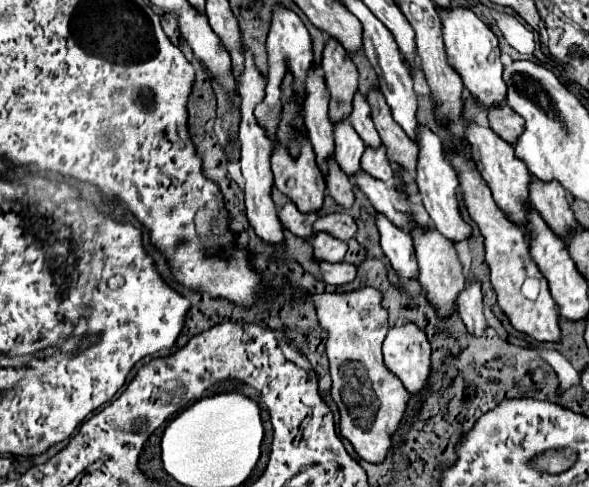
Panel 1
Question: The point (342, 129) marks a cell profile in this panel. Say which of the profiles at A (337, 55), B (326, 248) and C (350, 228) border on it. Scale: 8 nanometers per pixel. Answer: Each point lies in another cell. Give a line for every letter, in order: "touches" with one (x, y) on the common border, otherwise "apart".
A: touches (339, 119)
B: apart
C: apart

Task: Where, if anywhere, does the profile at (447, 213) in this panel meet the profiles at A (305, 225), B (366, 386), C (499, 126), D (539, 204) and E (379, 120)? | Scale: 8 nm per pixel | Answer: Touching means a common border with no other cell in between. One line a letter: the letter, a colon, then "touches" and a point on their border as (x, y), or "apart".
A: apart
B: apart
C: apart
D: apart
E: touches (417, 155)

